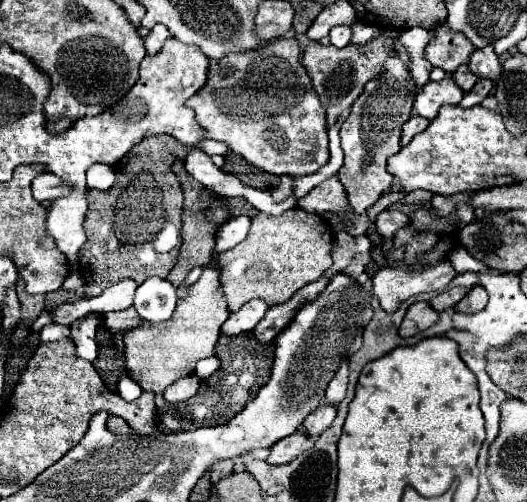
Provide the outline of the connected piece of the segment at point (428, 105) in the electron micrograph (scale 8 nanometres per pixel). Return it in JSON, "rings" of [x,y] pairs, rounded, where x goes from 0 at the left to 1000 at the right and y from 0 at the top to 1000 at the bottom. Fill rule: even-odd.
{"rings":[[[846,151],[835,163],[812,163],[793,183],[786,215],[797,231],[820,239],[820,235],[827,235],[831,219],[843,207],[869,207],[877,199],[877,191],[880,191],[880,183],[869,175],[869,167],[854,151]]]}

